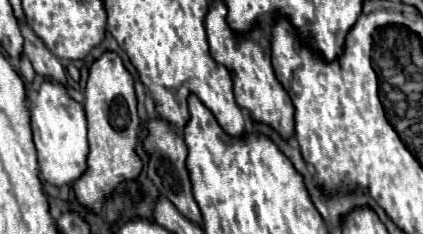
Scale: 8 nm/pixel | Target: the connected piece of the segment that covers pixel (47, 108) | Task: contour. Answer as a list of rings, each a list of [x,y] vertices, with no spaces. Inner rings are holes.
[[[46,79],[40,85],[36,97],[30,101],[30,125],[38,155],[38,169],[44,181],[54,187],[62,187],[76,181],[86,169],[84,161],[88,153],[86,117],[82,105],[68,95],[62,83]],[[60,105],[64,105],[64,109]]]

